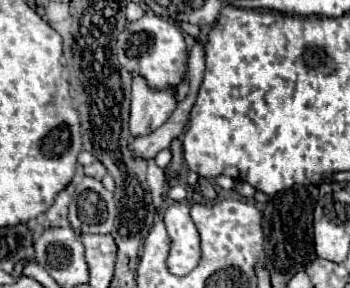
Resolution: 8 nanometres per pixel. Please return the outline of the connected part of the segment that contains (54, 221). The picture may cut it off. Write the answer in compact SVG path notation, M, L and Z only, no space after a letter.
M69 184L63 192L57 194L53 206L47 210L47 220L51 228L61 228L61 226L69 226L67 222L67 206L73 198L73 184Z

